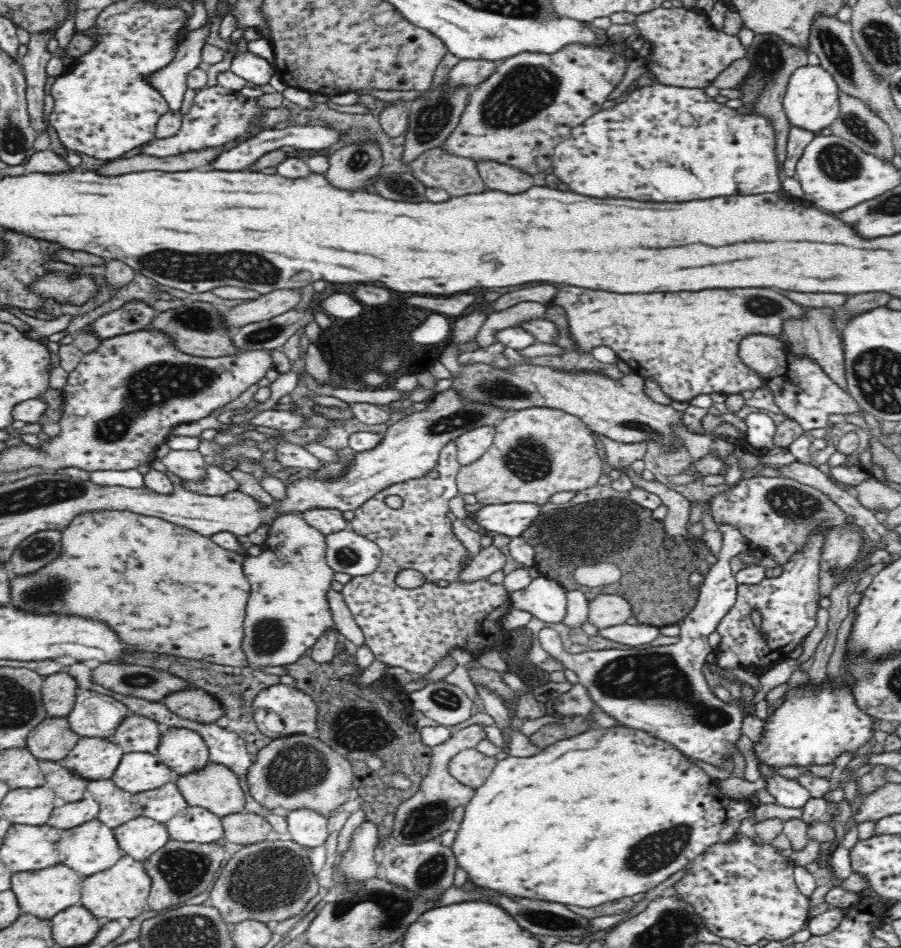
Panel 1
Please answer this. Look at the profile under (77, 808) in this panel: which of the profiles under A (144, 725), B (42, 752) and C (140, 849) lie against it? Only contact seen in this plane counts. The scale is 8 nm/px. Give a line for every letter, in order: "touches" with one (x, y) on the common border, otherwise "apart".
A: apart
B: apart
C: apart

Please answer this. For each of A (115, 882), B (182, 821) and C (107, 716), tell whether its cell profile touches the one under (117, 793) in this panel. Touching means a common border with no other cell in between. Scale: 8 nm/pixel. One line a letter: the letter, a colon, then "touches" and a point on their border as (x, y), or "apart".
A: apart
B: apart
C: apart

